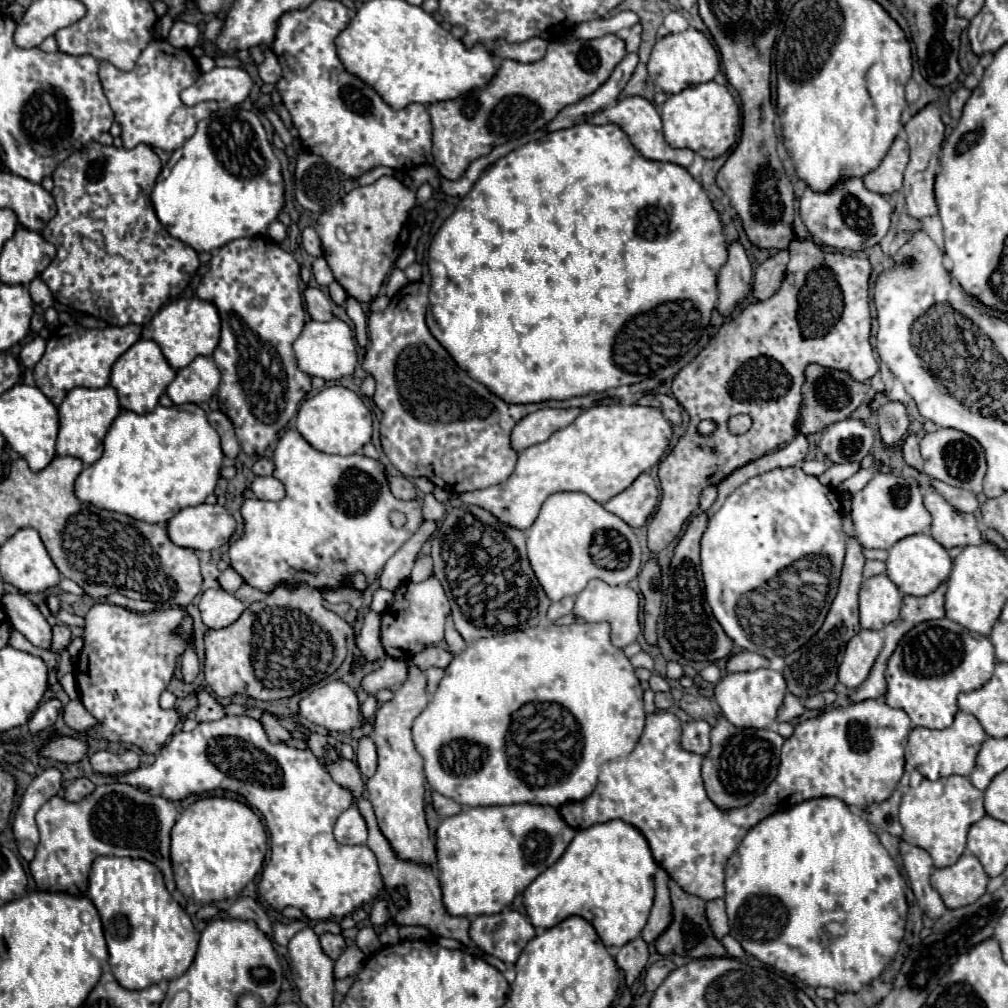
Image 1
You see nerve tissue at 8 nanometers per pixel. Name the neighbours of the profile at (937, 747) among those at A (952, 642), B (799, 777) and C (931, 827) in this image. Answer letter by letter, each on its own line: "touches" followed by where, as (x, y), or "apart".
A: touches (938, 729)
B: touches (908, 736)
C: touches (947, 776)

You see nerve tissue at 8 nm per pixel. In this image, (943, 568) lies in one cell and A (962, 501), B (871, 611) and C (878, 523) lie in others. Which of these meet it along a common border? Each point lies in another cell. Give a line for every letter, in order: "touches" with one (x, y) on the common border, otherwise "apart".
A: apart
B: touches (894, 584)
C: touches (906, 537)

